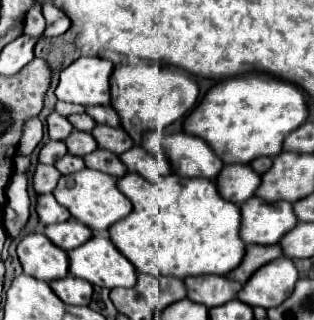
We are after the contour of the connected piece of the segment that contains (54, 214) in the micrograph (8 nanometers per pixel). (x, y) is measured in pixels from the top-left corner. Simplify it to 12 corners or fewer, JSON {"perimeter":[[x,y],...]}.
{"perimeter":[[53,194],[37,198],[41,226],[65,222],[69,210]]}

